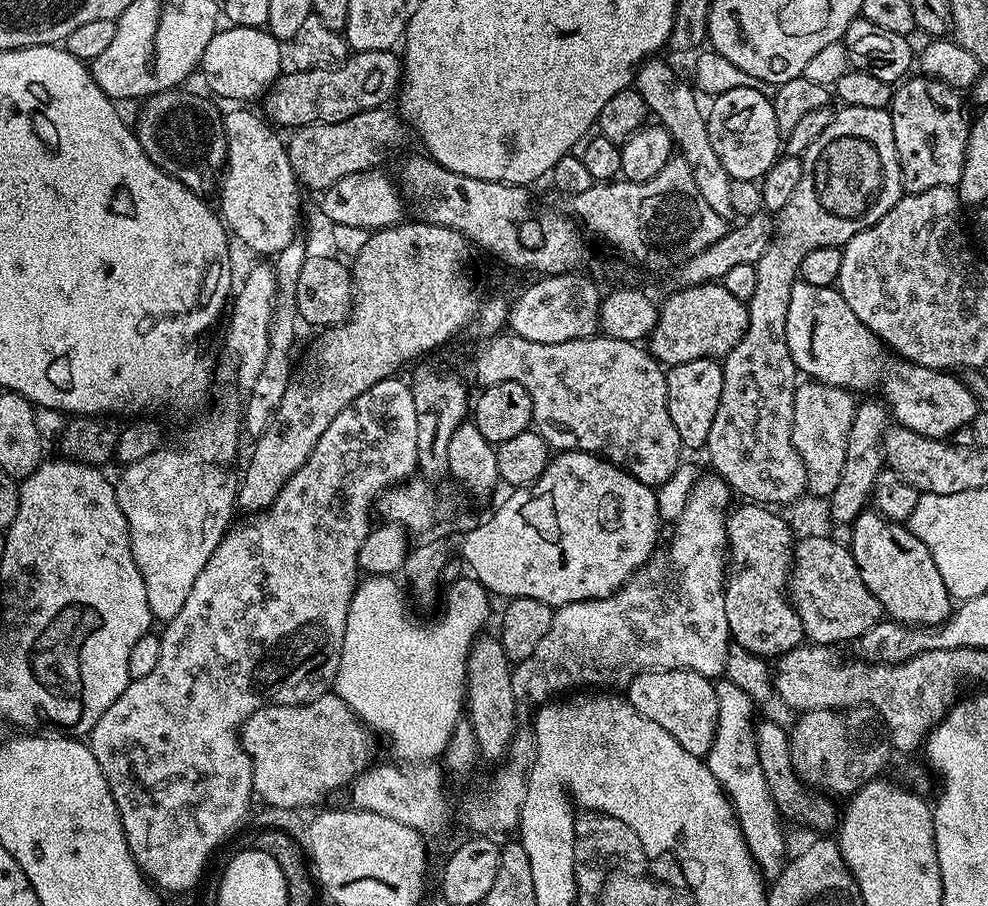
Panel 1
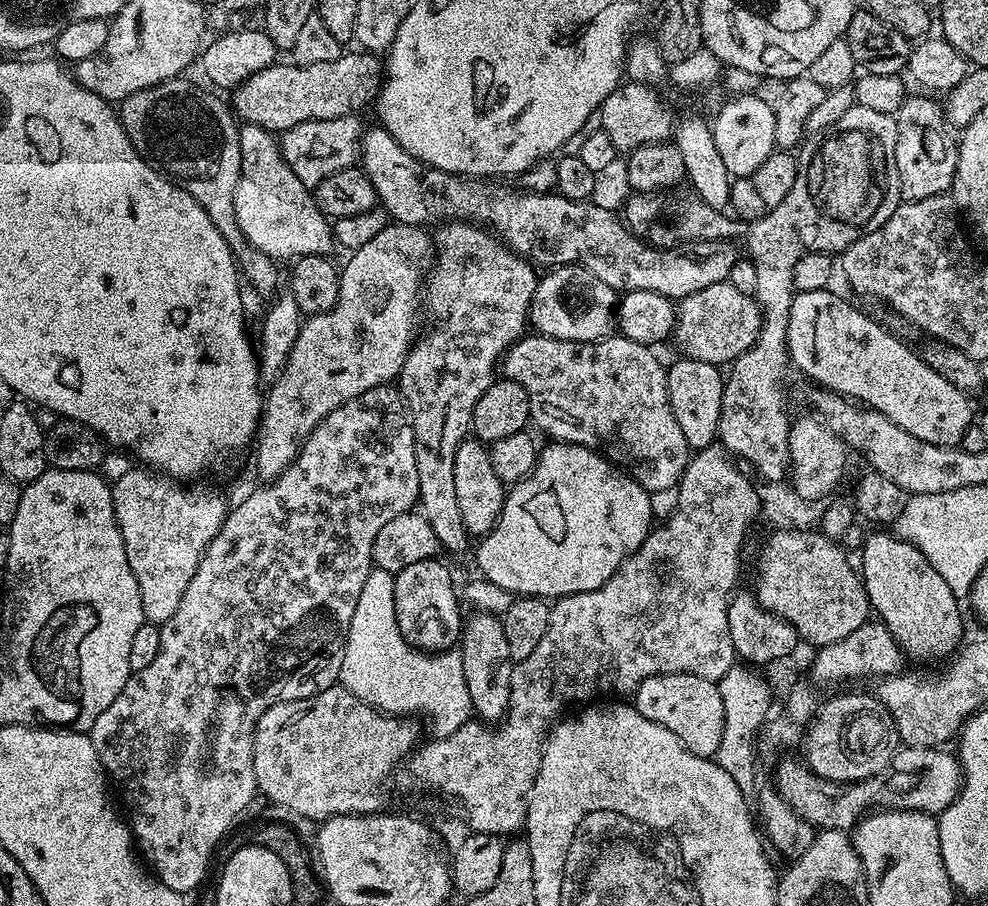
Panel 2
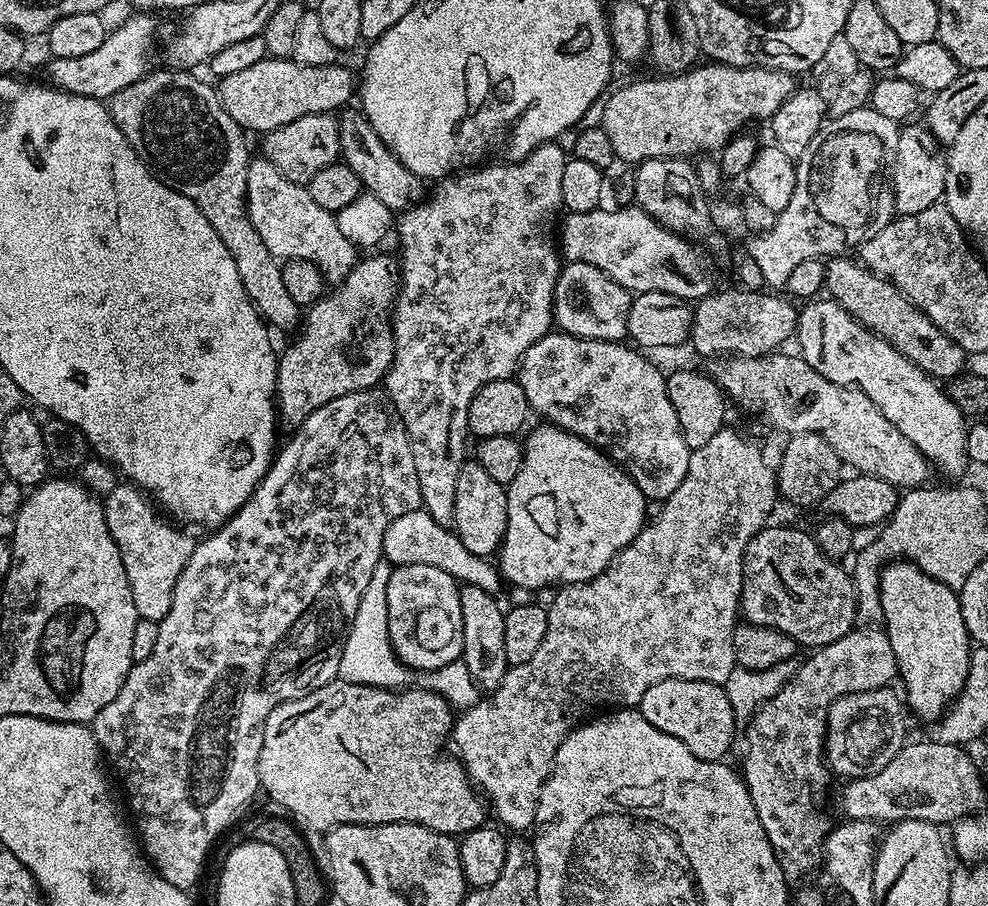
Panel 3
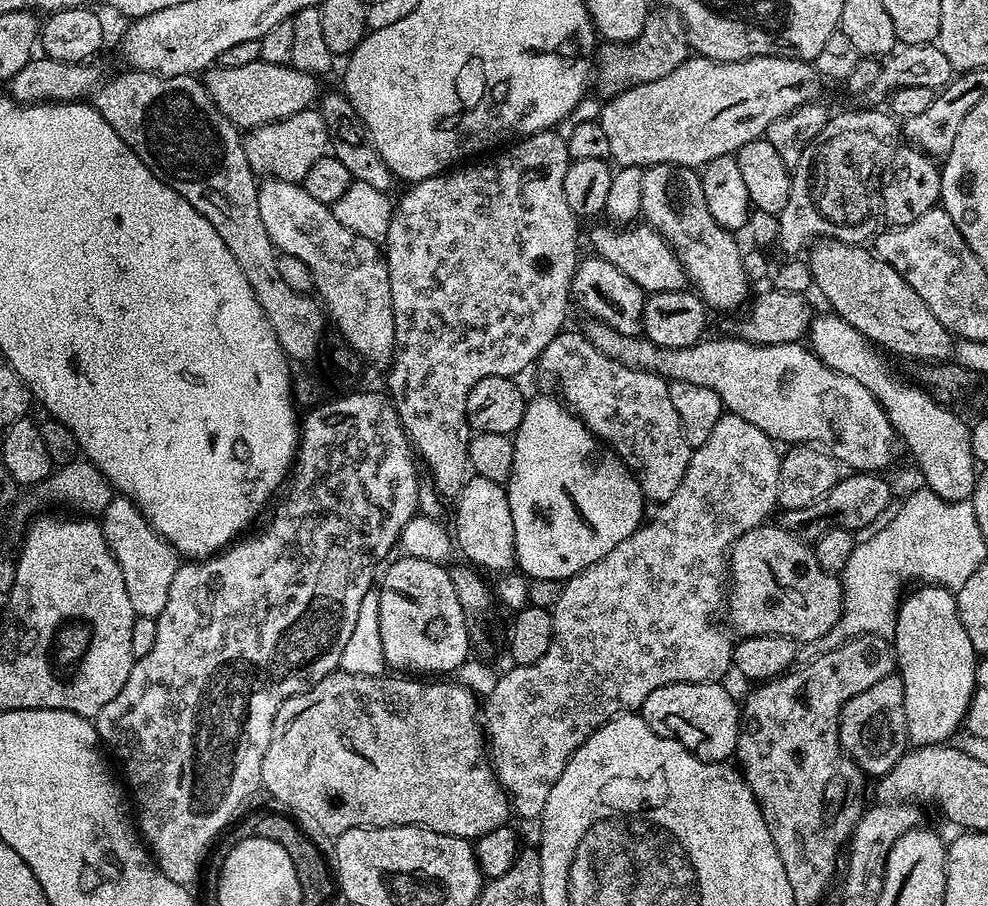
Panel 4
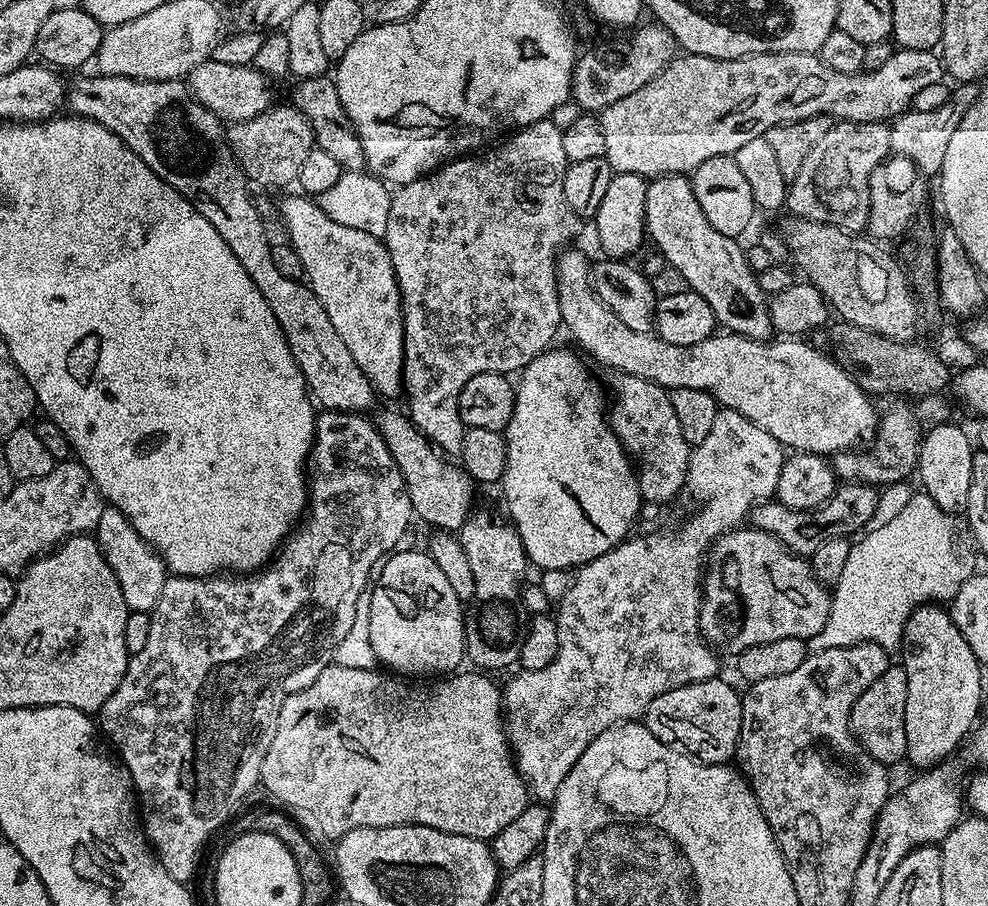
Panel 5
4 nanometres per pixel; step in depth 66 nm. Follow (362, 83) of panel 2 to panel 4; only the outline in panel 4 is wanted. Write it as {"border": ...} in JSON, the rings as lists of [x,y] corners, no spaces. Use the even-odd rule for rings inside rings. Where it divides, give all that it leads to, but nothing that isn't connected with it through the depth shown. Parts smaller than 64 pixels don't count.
{"border":[[[261,59],[246,62],[246,66],[213,66],[203,73],[202,83],[214,106],[218,106],[218,110],[226,114],[231,124],[241,130],[251,130],[263,124],[278,122],[282,118],[290,118],[313,107],[322,92],[321,81],[309,72]]]}

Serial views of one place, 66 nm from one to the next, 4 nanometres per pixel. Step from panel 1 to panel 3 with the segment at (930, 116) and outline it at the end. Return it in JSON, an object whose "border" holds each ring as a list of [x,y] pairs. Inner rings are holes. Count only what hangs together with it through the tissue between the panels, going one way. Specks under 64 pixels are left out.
{"border":[[[908,122],[900,128],[898,146],[894,150],[892,163],[892,193],[896,203],[896,212],[901,216],[918,214],[921,210],[930,210],[930,206],[941,203],[946,190],[946,174],[948,173],[948,157],[945,149],[934,138],[934,134],[923,123]]]}

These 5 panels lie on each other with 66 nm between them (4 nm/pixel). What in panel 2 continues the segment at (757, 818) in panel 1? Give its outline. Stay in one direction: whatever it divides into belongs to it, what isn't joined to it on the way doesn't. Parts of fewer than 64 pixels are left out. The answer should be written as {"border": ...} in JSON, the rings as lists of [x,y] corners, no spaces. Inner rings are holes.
{"border":[[[735,664],[723,675],[720,681],[717,681],[726,724],[723,727],[723,737],[718,744],[714,759],[746,796],[751,795],[751,791],[756,786],[756,772],[758,770],[756,766],[756,740],[769,719],[771,713],[770,698],[772,699],[769,681],[763,675],[759,674],[758,676],[754,672],[757,671],[750,669],[747,665]]]}

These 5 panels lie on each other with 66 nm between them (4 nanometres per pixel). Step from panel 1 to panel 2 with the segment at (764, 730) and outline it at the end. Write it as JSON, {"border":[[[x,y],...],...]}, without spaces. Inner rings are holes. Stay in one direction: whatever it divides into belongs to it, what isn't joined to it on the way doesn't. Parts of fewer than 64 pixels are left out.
{"border":[[[897,747],[896,753],[882,771],[865,780],[853,780],[851,784],[824,780],[799,759],[780,760],[776,764],[774,791],[781,796],[787,807],[816,830],[848,832],[856,827],[861,818],[880,809],[897,808],[939,814],[954,802],[962,783],[959,759],[953,753],[951,756],[944,751],[948,750],[943,747]]]}

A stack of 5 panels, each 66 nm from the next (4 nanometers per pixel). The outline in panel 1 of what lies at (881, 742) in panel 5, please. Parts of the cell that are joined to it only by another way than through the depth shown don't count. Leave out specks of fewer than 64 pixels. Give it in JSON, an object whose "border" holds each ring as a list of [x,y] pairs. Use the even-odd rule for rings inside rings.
{"border":[[[812,708],[797,719],[790,729],[788,745],[792,768],[805,784],[828,794],[851,794],[881,775],[884,756],[876,748],[864,748],[868,740],[848,728],[845,713],[830,708]]]}

